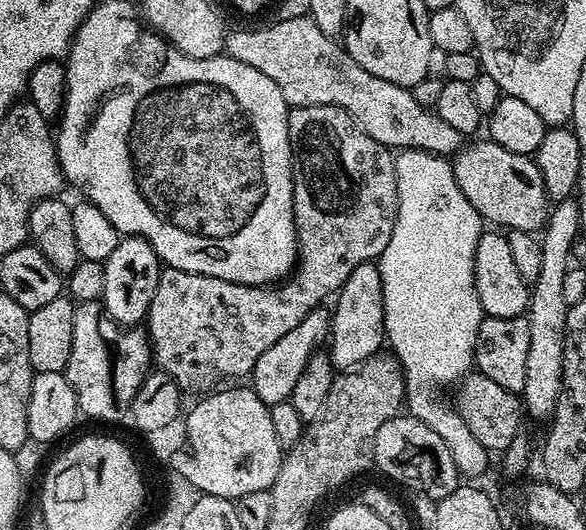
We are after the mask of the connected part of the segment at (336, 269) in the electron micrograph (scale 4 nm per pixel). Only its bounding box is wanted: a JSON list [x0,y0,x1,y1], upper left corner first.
[147,105,399,393]

